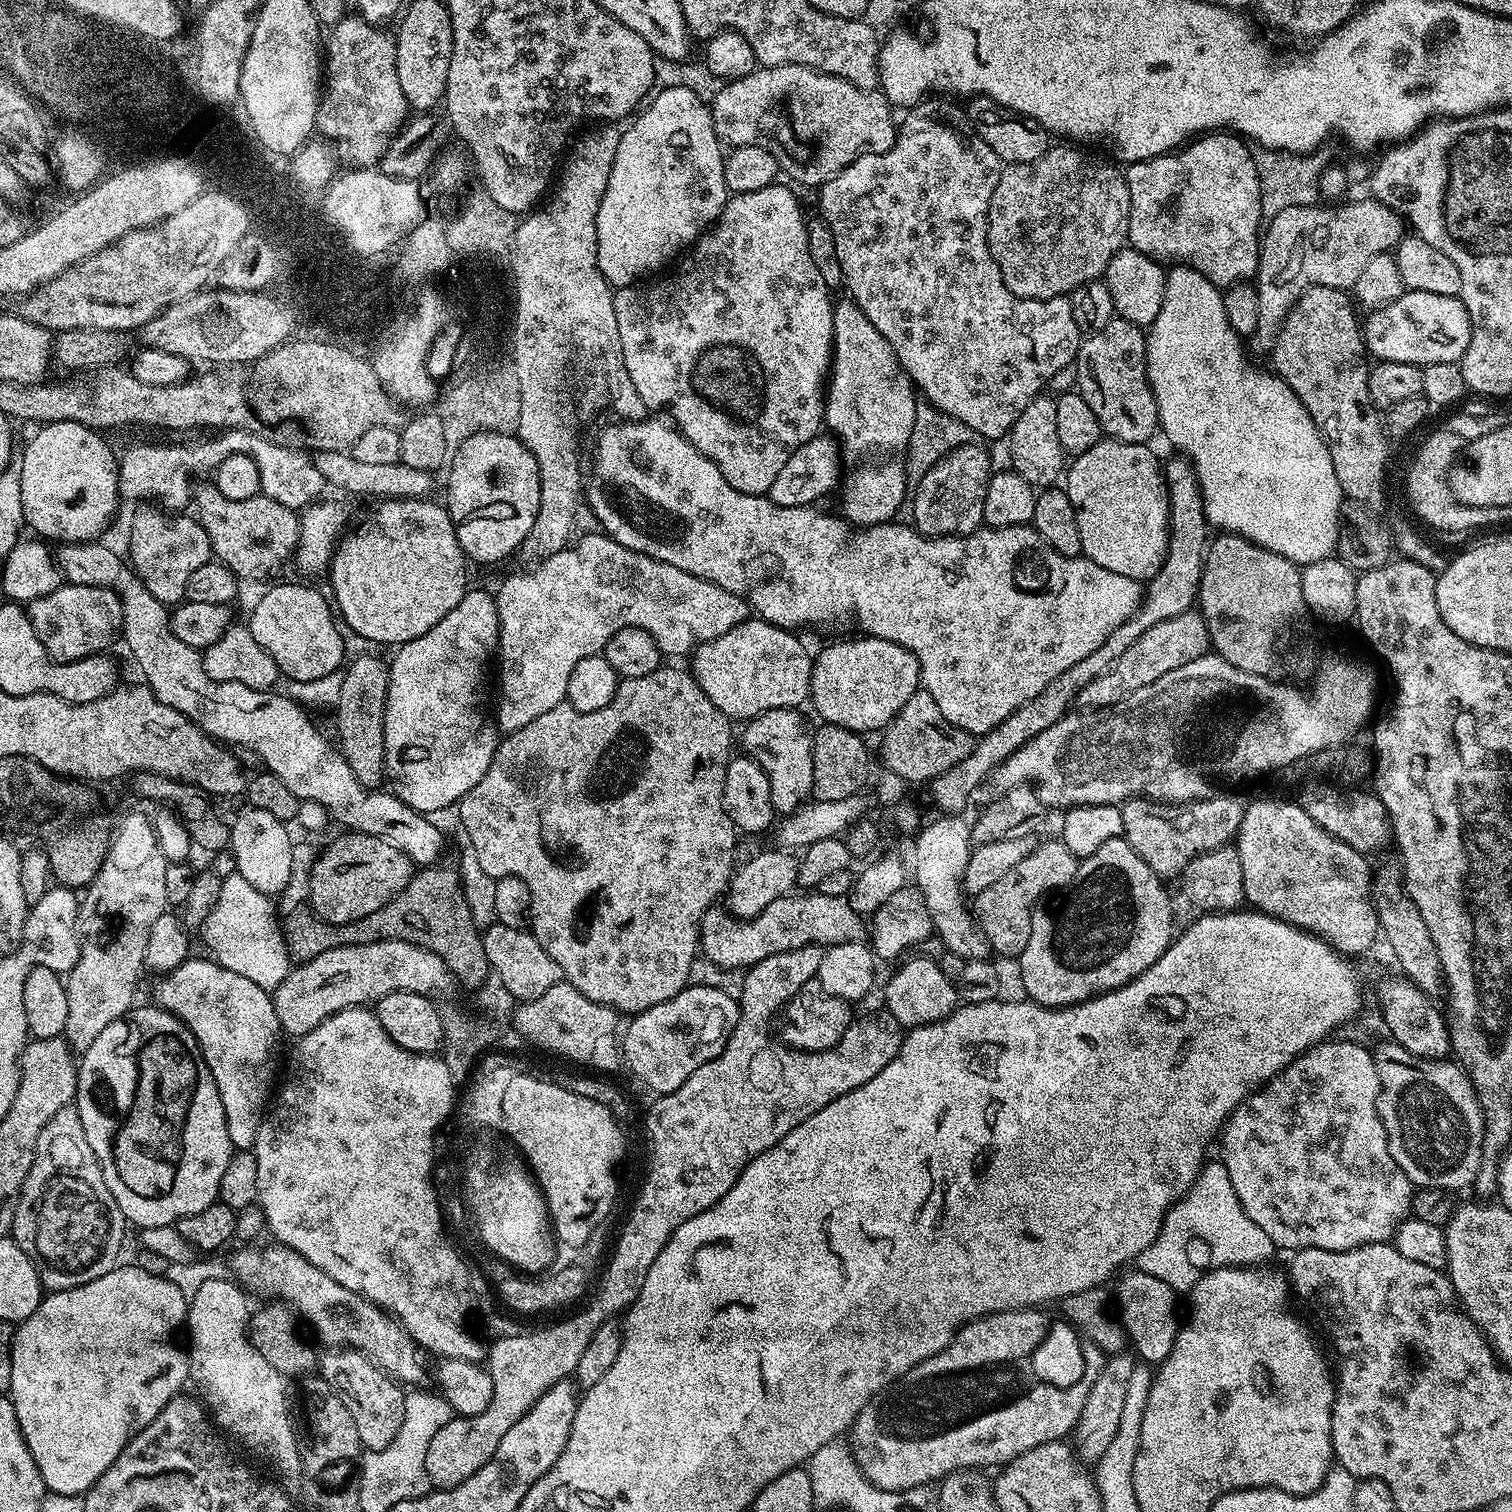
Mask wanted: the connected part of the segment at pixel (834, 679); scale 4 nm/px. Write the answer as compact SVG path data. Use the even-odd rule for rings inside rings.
M869 636L858 638L830 644L815 655L808 695L823 723L869 734L886 728L910 695L919 691L920 667L917 656L897 643Z

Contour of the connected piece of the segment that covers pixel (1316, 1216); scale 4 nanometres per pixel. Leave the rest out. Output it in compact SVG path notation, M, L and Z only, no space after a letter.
M1329 1038L1323 1044L1315 1044L1308 1051L1297 1056L1293 1064L1287 1064L1272 1080L1259 1090L1244 1099L1228 1117L1228 1123L1222 1129L1224 1140L1224 1156L1222 1163L1230 1174L1230 1182L1234 1186L1234 1194L1238 1194L1238 1202L1242 1202L1242 1210L1250 1214L1250 1222L1258 1222L1266 1234L1276 1244L1277 1249L1317 1248L1318 1250L1334 1250L1345 1252L1354 1250L1363 1244L1386 1244L1395 1237L1400 1223L1409 1219L1412 1210L1412 1193L1414 1185L1394 1162L1394 1154L1390 1154L1390 1146L1386 1138L1386 1126L1380 1117L1380 1075L1375 1055L1365 1045L1347 1038Z

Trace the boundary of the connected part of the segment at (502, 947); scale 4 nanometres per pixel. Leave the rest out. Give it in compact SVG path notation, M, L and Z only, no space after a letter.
M493 923L482 932L484 949L488 959L489 969L494 973L495 979L502 982L504 989L511 994L513 1001L523 1002L542 998L550 986L564 980L564 971L546 950L533 938L531 931Z

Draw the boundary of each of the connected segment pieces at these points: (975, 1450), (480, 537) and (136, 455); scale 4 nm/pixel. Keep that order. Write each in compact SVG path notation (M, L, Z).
M1032 1310L996 1312L993 1316L982 1316L978 1320L971 1320L938 1354L926 1358L918 1366L911 1368L901 1380L896 1381L889 1388L885 1388L880 1395L874 1397L858 1414L858 1418L852 1423L850 1429L850 1437L852 1436L853 1442L856 1443L856 1446L854 1445L855 1460L857 1466L864 1472L865 1478L882 1490L902 1492L912 1487L922 1487L939 1482L952 1472L989 1470L988 1468L996 1467L999 1469L1005 1464L1010 1464L1014 1458L1026 1454L1026 1450L1034 1450L1034 1446L1064 1440L1067 1432L1069 1435L1075 1429L1078 1418L1082 1414L1082 1406L1086 1406L1086 1394L1090 1394L1090 1386L1094 1386L1094 1378L1098 1378L1106 1356L1093 1340L1084 1340L1082 1343L1077 1329L1072 1326L1065 1327L1065 1332L1060 1332L1059 1326L1052 1324L1045 1330L1044 1337L1036 1344L1034 1313L1035 1311Z
M475 432L455 448L447 472L446 507L465 557L469 561L477 560L480 564L496 564L506 559L515 548L517 551L530 534L530 526L534 526L534 518L538 514L540 479L534 454L530 454L530 450L526 450L526 446L522 446L520 439L511 432Z
M230 428L212 434L209 440L196 440L193 444L132 444L118 456L120 465L120 495L125 501L159 502L168 510L184 510L190 504L188 476L211 473L226 458L235 452L246 454L258 462L261 493L274 502L293 510L303 510L325 495L326 481L318 470L315 459L307 451L286 444L276 444L265 436Z

